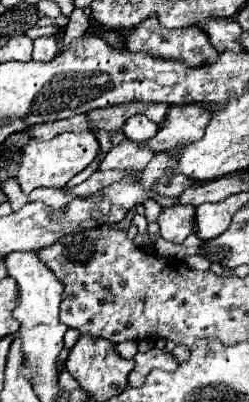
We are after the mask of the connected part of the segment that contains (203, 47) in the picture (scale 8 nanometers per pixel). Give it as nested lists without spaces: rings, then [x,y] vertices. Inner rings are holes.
[[[148,16],[138,26],[134,26],[132,30],[128,30],[126,36],[124,36],[124,40],[126,40],[126,48],[128,50],[152,50],[152,54],[156,54],[160,58],[176,58],[176,60],[188,62],[190,66],[202,66],[202,64],[214,62],[216,54],[218,54],[212,48],[212,44],[208,42],[208,36],[198,26],[170,30],[170,28],[160,26],[160,22],[158,22],[156,16]]]

